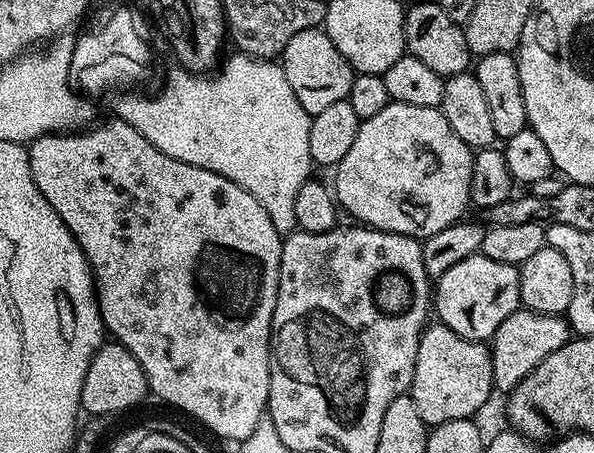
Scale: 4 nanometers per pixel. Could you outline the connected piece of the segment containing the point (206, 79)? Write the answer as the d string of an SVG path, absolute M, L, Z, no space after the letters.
M239 52L233 53L233 55L233 58L225 57L222 68L209 74L175 68L176 70L169 72L168 83L161 88L160 95L157 98L147 98L144 94L128 94L132 92L121 93L119 95L121 98L116 102L115 113L126 124L138 128L138 132L142 132L142 136L146 136L146 140L150 140L150 144L154 144L154 148L166 152L166 156L174 156L174 160L182 160L186 164L194 164L198 168L206 168L210 172L218 172L218 176L226 176L226 180L234 180L234 184L246 188L246 192L250 192L254 196L254 200L258 200L258 204L262 204L262 208L266 208L276 231L281 236L287 236L297 229L294 200L298 200L298 188L302 188L302 184L309 182L311 174L308 173L314 170L314 163L310 156L312 115L306 112L306 108L302 108L302 104L298 104L298 96L294 96L294 88L290 88L290 80L286 80L286 72L279 61L267 58L251 58L249 54Z

